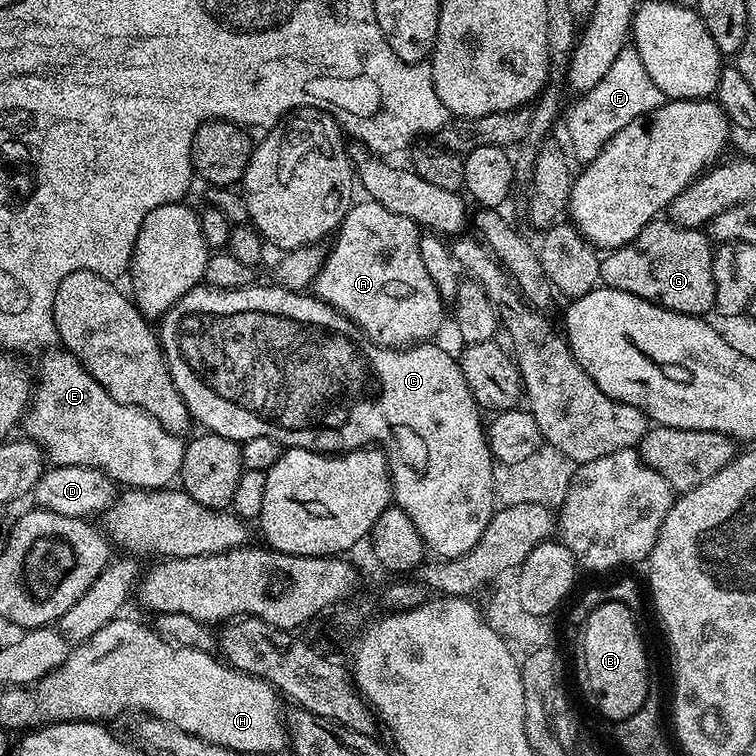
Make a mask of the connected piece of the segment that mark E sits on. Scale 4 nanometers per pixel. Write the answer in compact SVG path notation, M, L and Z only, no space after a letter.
M59 350L60 352L48 352L40 360L40 381L37 379L34 384L34 395L30 401L30 407L24 414L22 421L23 435L27 439L33 440L39 448L43 448L44 455L53 465L64 465L66 467L86 467L96 468L102 471L117 485L127 486L128 488L167 488L175 481L180 474L180 467L183 464L183 456L185 449L185 441L179 435L167 432L153 416L146 414L141 408L132 408L128 404L122 402L114 402L114 398L110 398L110 394L106 394L106 390L100 385L96 379L90 375L80 365L80 359L73 356L67 350Z

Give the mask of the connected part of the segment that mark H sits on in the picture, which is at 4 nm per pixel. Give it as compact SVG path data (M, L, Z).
M117 618L102 626L97 633L93 634L89 640L84 640L71 649L69 656L64 662L51 673L39 681L40 696L44 699L44 724L61 724L64 720L95 720L97 722L111 721L111 716L120 716L123 712L140 712L145 717L160 719L178 730L189 732L190 735L204 739L206 743L214 743L218 746L233 748L241 754L247 752L280 752L283 748L289 747L289 735L286 731L285 721L282 719L282 710L280 714L281 697L275 688L264 679L263 676L251 676L245 672L238 672L235 668L229 666L223 659L217 658L212 652L203 652L196 648L179 647L171 640L165 639L157 632L155 627L147 628L144 624L139 624L136 620L123 620Z

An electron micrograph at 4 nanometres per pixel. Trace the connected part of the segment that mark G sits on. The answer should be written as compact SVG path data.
M657 218L641 230L639 244L640 264L601 263L600 280L603 287L634 294L652 304L687 316L703 317L708 314L704 312L713 311L716 303L712 269L714 244L707 231L680 228L667 218Z

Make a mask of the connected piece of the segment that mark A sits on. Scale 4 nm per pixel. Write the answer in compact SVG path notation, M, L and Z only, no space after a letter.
M360 202L353 203L344 215L344 223L335 233L336 245L325 255L324 264L314 281L314 292L331 308L336 308L352 323L357 324L375 343L385 346L411 346L427 341L444 324L446 301L438 294L426 266L422 266L420 236L414 234L414 225L409 216L387 212L380 204L373 203L372 236L364 236L364 208Z

